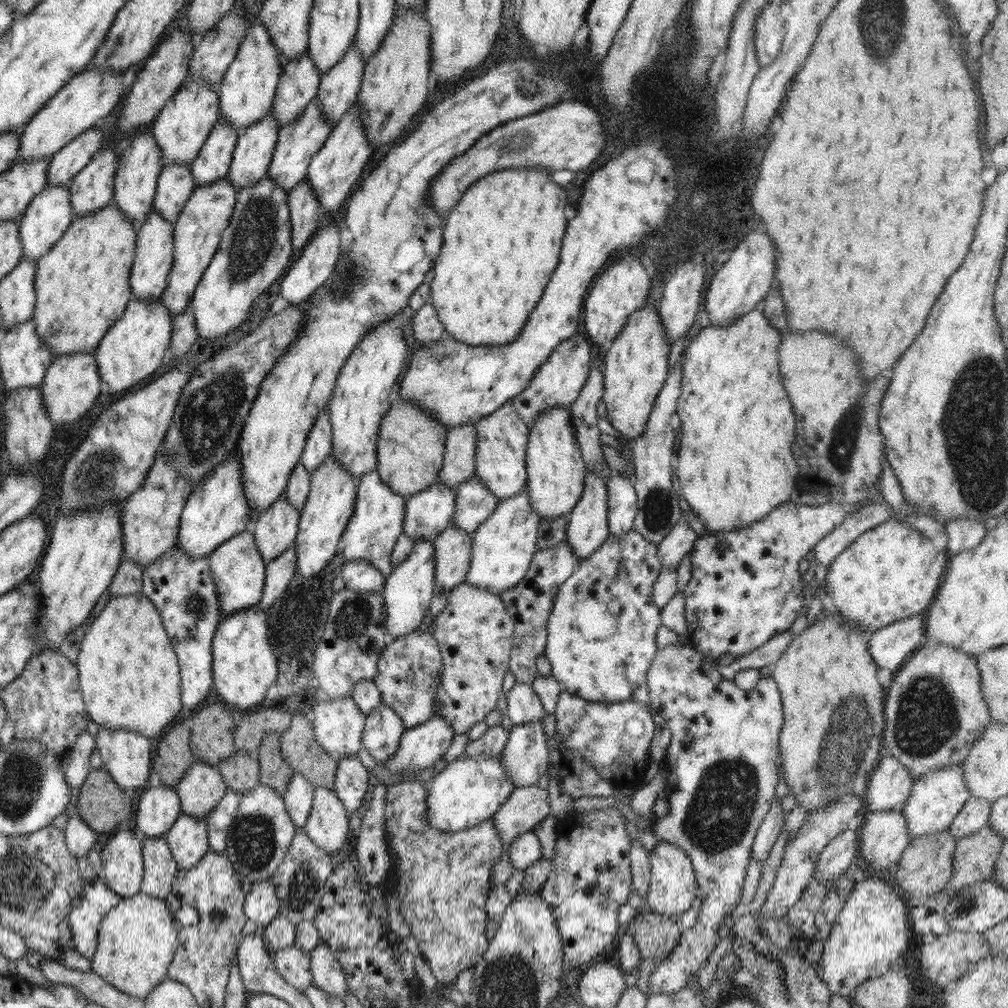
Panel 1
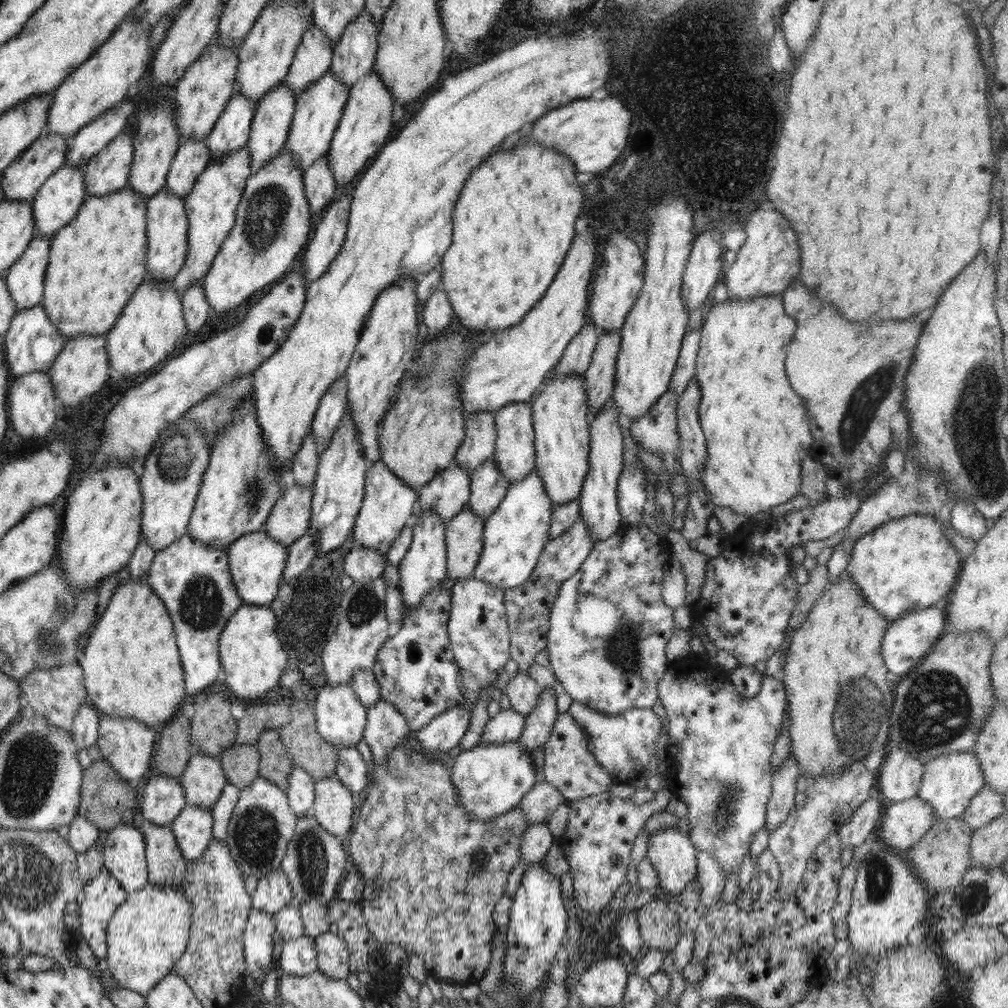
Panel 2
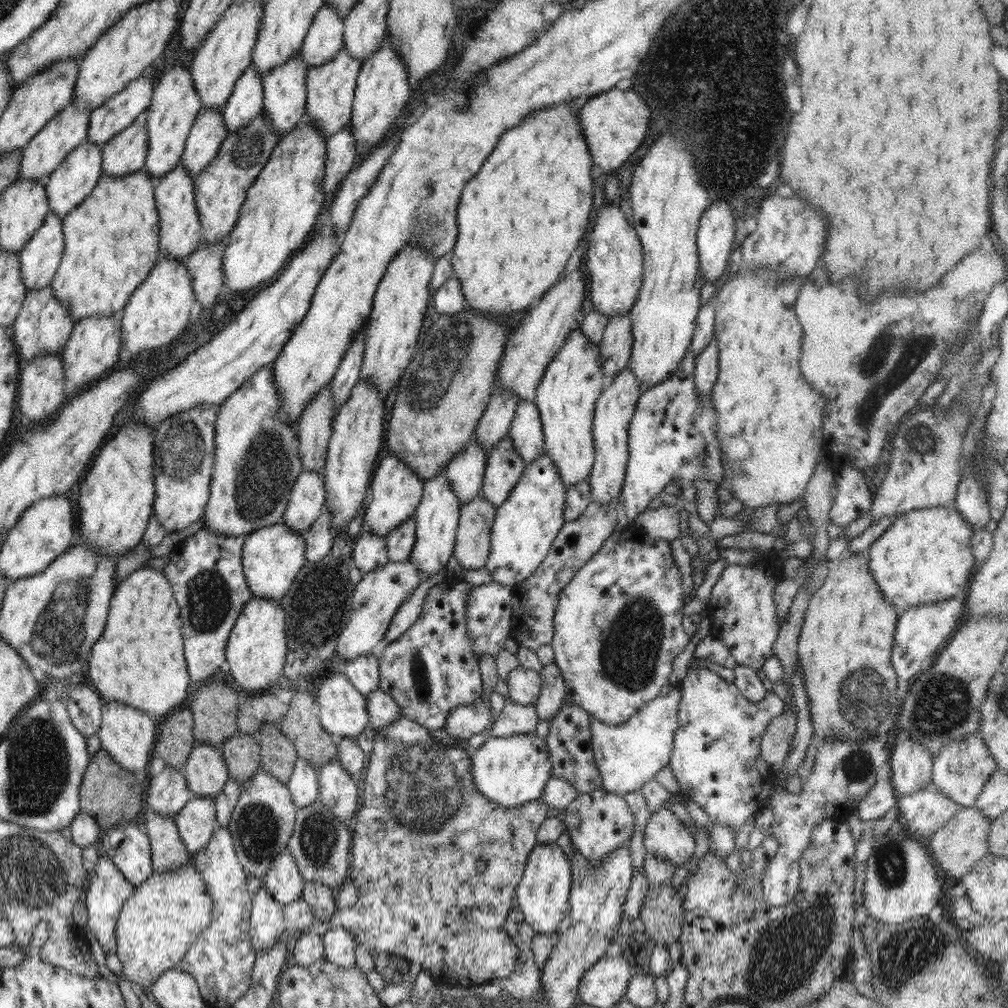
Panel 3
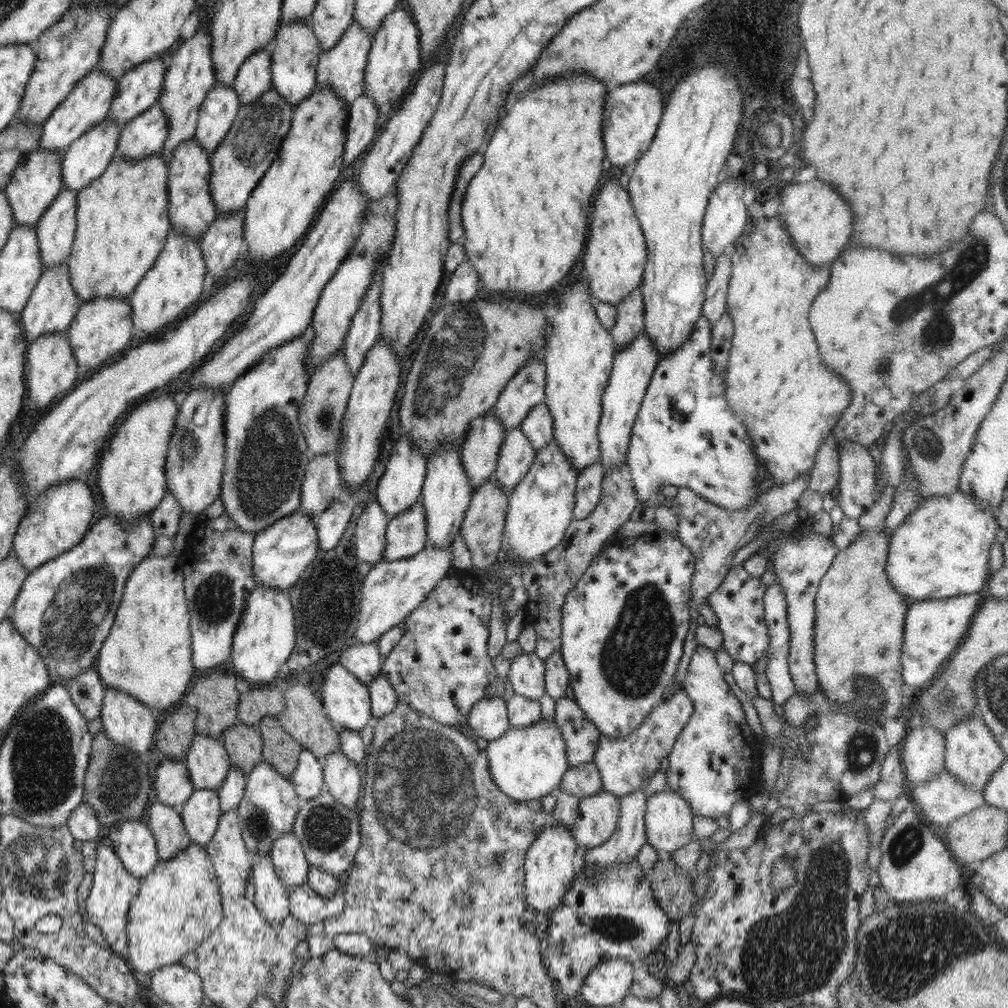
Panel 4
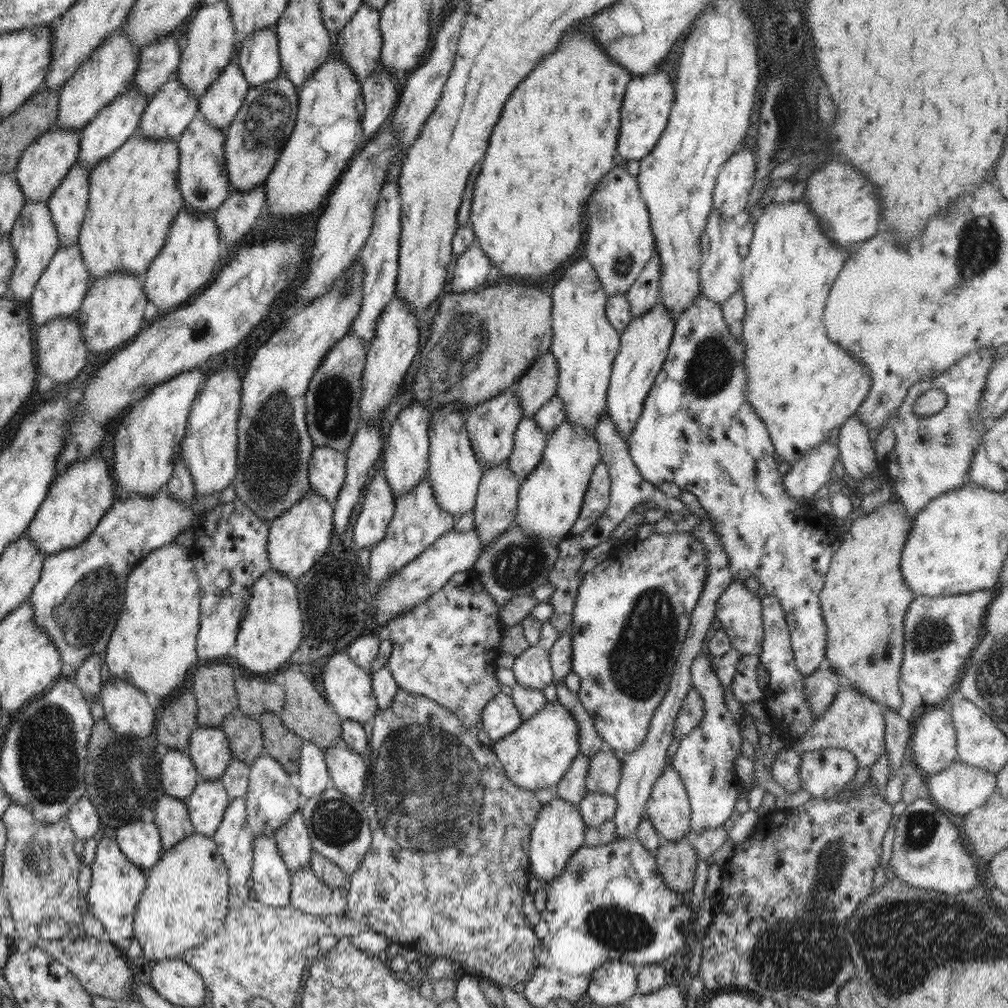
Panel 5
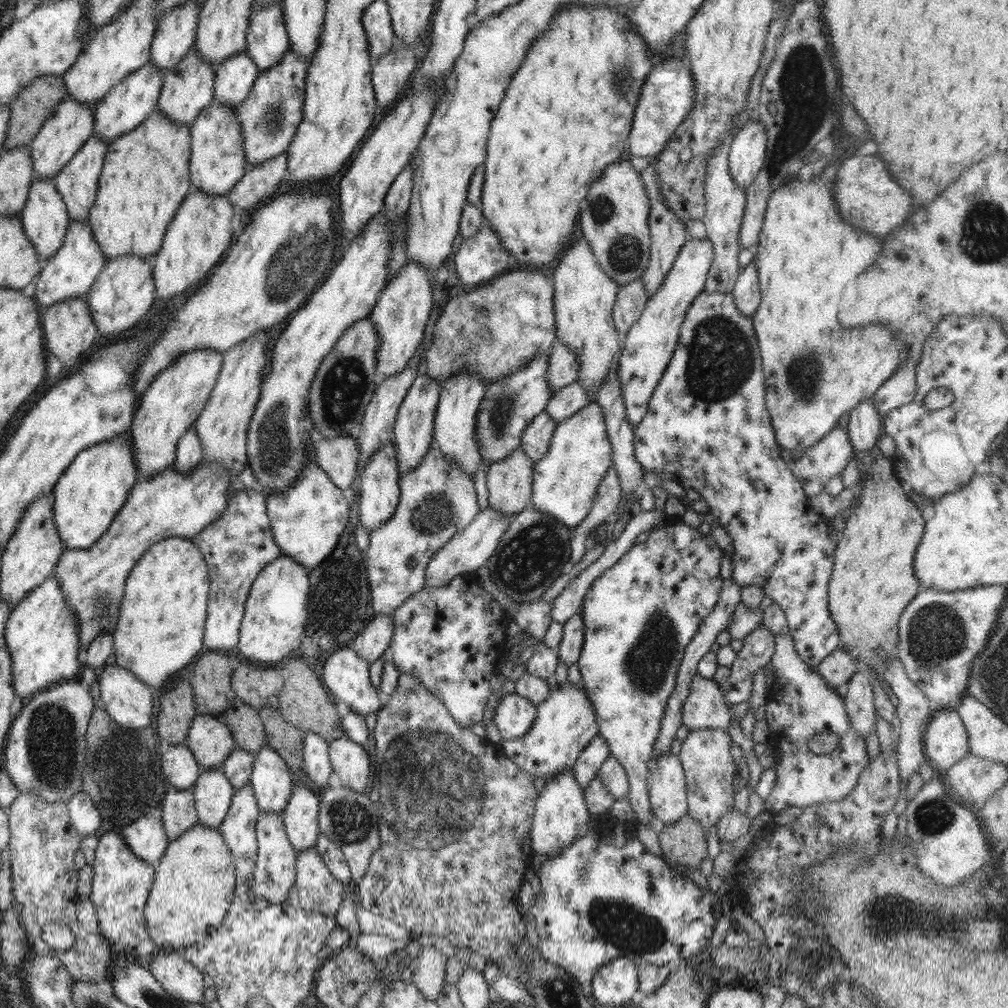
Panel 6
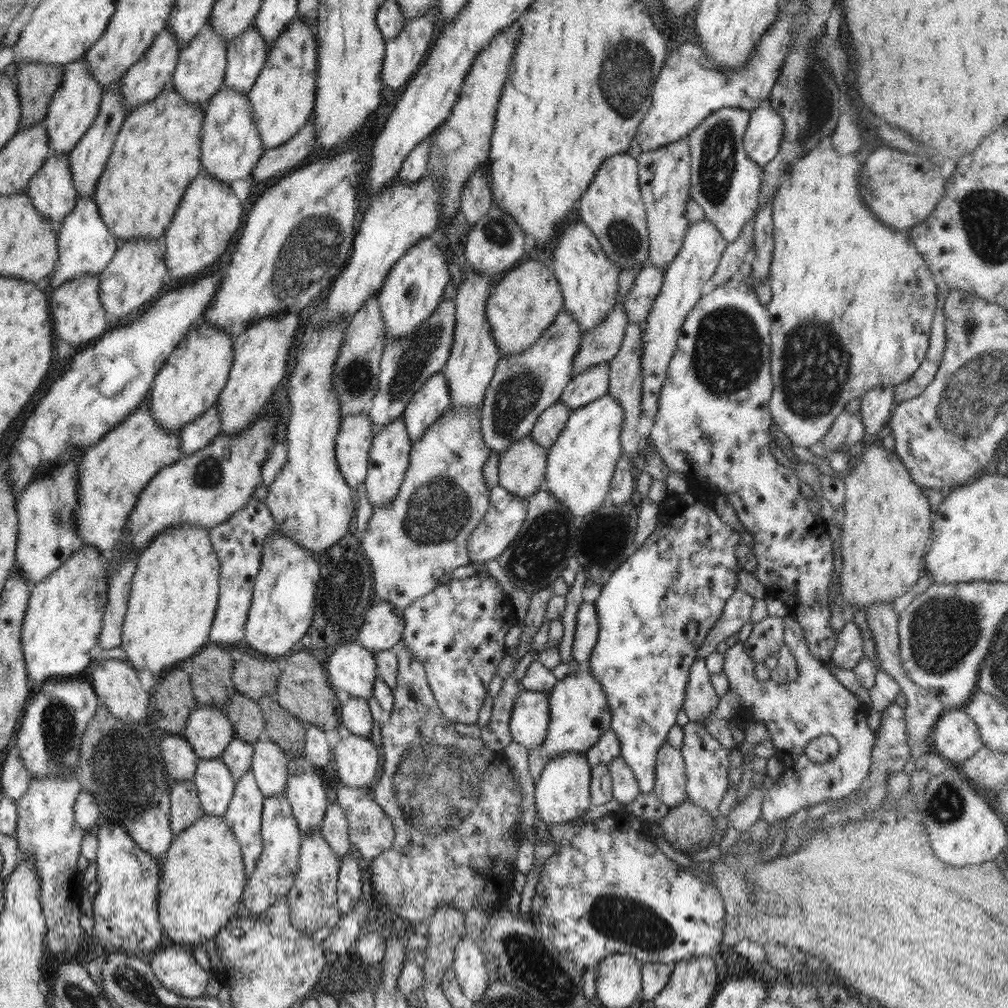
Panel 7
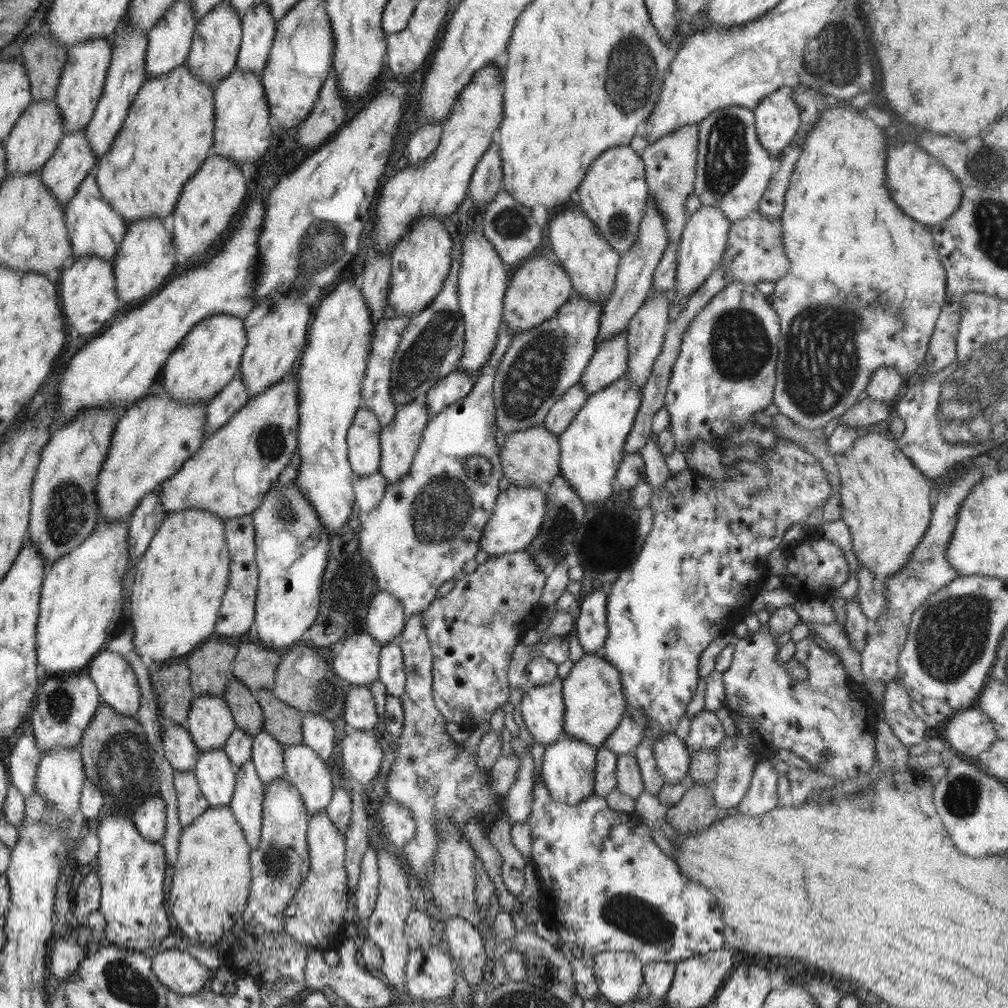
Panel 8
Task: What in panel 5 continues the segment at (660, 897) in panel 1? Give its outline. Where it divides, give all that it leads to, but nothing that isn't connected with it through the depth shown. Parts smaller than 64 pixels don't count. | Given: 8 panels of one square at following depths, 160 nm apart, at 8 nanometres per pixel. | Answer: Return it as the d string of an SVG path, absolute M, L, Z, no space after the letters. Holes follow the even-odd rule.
M666 765L654 783L645 814L665 841L676 842L685 834L691 834L689 796L672 766Z

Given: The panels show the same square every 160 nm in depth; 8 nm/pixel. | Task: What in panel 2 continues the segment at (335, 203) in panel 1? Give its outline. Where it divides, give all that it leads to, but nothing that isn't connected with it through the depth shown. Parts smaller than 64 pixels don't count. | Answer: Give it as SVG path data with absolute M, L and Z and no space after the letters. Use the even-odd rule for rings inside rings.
M371 70L351 86L340 122L327 152L327 160L330 161L338 188L350 184L358 172L366 168L368 160L374 158L376 152L383 148L397 117L399 114L393 96L375 70Z

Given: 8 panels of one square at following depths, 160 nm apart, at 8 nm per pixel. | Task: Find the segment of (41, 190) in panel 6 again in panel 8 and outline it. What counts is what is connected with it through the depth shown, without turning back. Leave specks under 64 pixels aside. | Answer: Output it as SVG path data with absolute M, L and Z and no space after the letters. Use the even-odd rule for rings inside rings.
M85 129L66 132L40 171L42 183L58 203L65 206L86 176L95 170L98 161L87 141Z

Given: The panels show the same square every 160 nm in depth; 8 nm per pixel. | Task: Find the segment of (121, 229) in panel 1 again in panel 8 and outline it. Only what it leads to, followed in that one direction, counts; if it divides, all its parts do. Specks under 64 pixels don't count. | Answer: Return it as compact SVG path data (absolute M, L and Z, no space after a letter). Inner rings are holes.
M182 64L171 70L168 74L161 76L148 76L144 84L140 87L134 102L130 105L128 116L125 118L122 128L114 137L110 150L99 159L98 164L94 170L96 174L96 183L102 193L102 199L112 207L123 218L127 225L132 225L132 222L142 220L143 218L166 218L174 212L178 198L182 193L182 188L186 182L198 171L198 168L206 161L206 159L213 152L213 132L214 132L214 88L216 85L206 84L189 71L185 64Z

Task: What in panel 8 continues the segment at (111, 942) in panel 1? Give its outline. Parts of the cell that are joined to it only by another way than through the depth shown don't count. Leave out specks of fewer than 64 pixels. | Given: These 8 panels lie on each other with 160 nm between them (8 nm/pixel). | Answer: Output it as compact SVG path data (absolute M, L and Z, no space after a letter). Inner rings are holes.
M229 805L209 806L190 826L183 829L177 851L168 894L168 912L174 918L174 930L182 931L188 938L220 940L243 917L251 885L249 856L252 850Z

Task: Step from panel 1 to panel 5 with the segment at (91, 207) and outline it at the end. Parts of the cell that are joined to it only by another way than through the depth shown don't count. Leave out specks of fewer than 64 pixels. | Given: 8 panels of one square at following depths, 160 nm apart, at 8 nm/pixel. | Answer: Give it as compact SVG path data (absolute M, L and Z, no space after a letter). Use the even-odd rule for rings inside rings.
M173 76L150 97L137 132L156 140L177 139L192 119L199 115L199 100Z

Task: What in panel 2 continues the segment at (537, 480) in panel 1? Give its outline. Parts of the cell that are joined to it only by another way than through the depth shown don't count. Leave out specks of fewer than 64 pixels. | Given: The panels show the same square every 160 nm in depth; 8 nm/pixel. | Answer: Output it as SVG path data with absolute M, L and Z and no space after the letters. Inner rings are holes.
M555 374L530 401L533 418L535 470L542 479L551 504L578 499L589 471L588 405L583 374Z

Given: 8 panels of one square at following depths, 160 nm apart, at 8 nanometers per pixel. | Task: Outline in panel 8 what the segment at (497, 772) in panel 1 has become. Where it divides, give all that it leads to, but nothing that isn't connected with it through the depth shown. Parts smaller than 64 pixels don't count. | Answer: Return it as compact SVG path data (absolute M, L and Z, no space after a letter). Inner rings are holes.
M584 654L564 678L562 698L566 704L566 724L563 734L577 738L590 746L600 747L615 731L627 712L620 673L600 654Z

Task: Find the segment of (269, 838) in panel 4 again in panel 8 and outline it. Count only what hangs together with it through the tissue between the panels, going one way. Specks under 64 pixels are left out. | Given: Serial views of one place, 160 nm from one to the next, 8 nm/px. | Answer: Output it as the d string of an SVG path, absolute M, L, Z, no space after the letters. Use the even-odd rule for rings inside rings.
M262 730L253 737L251 761L265 786L284 778L283 754L284 746L268 731Z

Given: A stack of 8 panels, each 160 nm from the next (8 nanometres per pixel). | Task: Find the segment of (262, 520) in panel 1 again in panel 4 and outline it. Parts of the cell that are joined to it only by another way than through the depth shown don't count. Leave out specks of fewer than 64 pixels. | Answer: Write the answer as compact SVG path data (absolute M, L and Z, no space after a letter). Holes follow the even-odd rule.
M335 453L314 455L303 478L300 511L315 518L340 496L343 482L339 466Z

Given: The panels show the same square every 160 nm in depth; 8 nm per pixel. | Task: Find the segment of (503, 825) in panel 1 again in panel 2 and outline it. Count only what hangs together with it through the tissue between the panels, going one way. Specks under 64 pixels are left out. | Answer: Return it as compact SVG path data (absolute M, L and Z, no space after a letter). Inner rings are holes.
M541 781L536 783L524 798L520 799L516 807L519 807L525 814L527 822L531 825L535 822L547 822L562 802L564 802L564 797L558 789L554 789L548 782Z

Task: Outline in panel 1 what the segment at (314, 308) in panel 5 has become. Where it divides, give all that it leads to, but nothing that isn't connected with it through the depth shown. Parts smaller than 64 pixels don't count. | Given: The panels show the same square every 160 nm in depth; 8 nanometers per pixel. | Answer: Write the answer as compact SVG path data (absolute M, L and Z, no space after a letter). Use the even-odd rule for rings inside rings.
M239 451L235 456L227 458L225 462L214 467L201 482L188 495L184 508L180 513L180 522L178 527L178 536L175 546L181 548L190 558L202 558L214 552L218 546L223 542L230 540L238 532L250 530L256 518L253 516L253 510L245 497L243 491L243 482L241 479L241 458L239 458Z

